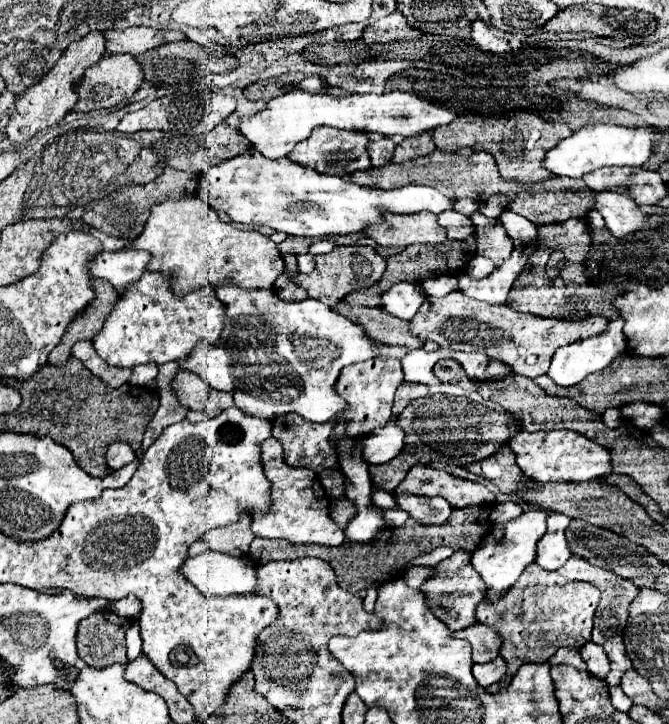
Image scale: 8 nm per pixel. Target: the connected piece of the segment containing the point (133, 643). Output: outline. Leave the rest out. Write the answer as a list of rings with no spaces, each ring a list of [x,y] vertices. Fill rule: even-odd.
[[[138,621],[133,622],[130,628],[126,631],[125,639],[127,658],[134,660],[134,658],[142,652],[142,640],[139,632]]]

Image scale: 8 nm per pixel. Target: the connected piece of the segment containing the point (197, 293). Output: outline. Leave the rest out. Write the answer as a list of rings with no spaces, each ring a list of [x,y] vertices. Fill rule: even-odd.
[[[146,272],[140,280],[136,280],[136,284],[132,284],[132,288],[128,288],[128,292],[122,292],[118,296],[120,300],[116,302],[116,308],[112,308],[112,312],[108,314],[108,320],[104,320],[102,330],[92,338],[96,352],[112,366],[134,368],[138,364],[148,364],[148,362],[166,364],[166,362],[182,360],[196,348],[198,340],[216,344],[220,338],[222,326],[224,326],[224,304],[214,296],[212,288],[200,288],[186,294],[184,298],[178,298],[168,288],[166,274]]]

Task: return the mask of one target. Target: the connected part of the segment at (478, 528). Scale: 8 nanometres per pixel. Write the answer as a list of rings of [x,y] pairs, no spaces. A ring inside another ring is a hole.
[[[486,504],[470,506],[470,508],[454,508],[450,518],[440,526],[422,526],[420,522],[408,518],[400,528],[384,528],[380,530],[368,544],[352,544],[352,540],[344,540],[340,546],[322,546],[322,544],[292,544],[286,540],[266,540],[266,538],[254,538],[250,544],[250,560],[254,564],[264,564],[270,560],[292,560],[302,556],[318,556],[324,562],[332,566],[336,572],[338,584],[350,592],[358,594],[368,588],[378,588],[380,582],[392,580],[388,576],[394,574],[394,570],[400,570],[400,566],[408,564],[408,560],[428,554],[438,546],[450,546],[454,550],[466,550],[472,552],[480,542],[484,540],[488,526],[490,526],[490,508]],[[398,566],[398,568],[396,568]]]

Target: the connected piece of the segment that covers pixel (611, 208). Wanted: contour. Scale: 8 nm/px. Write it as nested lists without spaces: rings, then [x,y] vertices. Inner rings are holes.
[[[596,192],[594,210],[598,210],[604,216],[606,228],[616,238],[624,238],[632,232],[638,232],[648,222],[648,214],[642,214],[638,206],[632,202],[632,198],[626,194]]]

